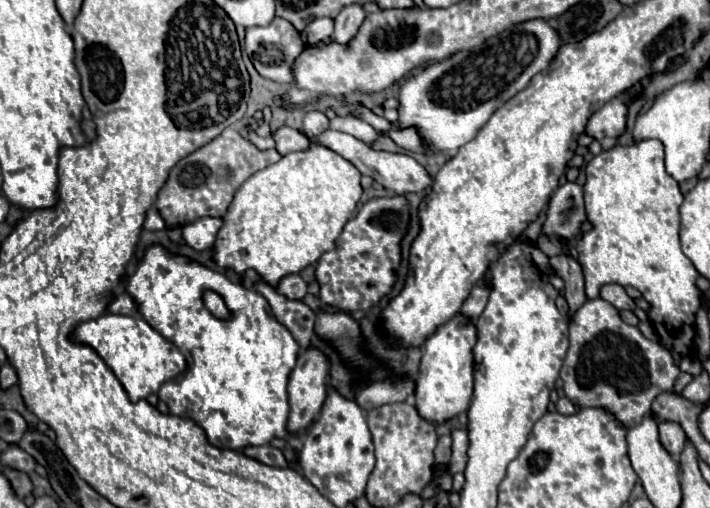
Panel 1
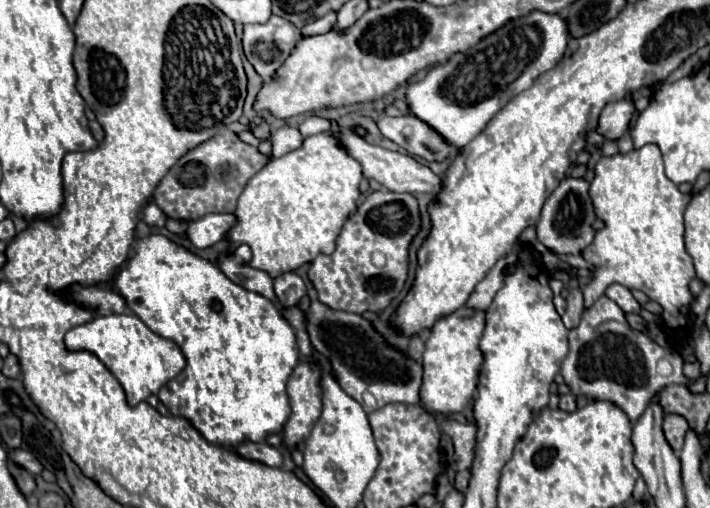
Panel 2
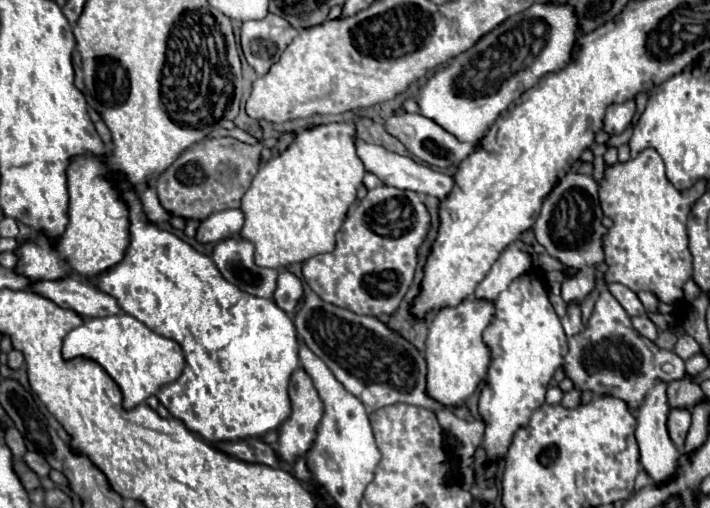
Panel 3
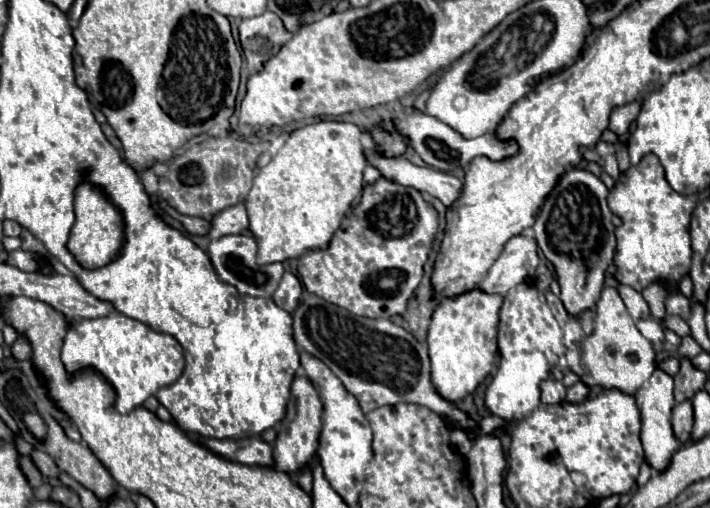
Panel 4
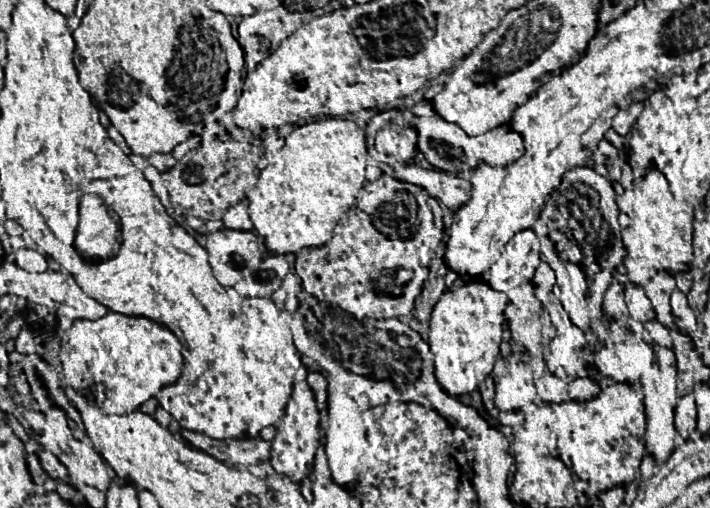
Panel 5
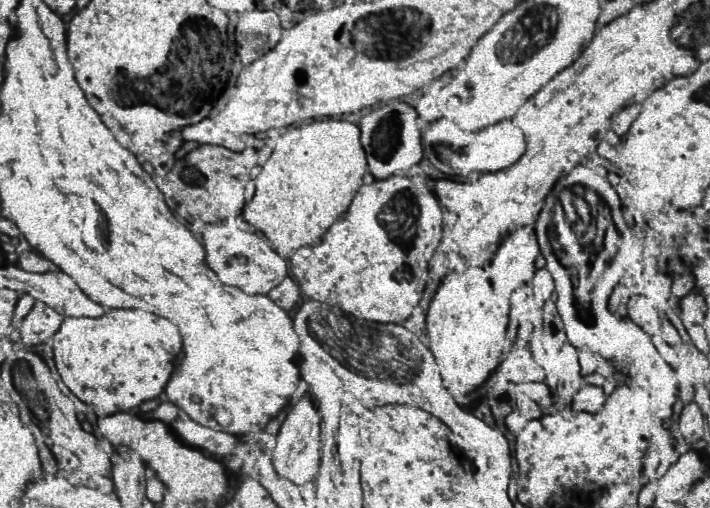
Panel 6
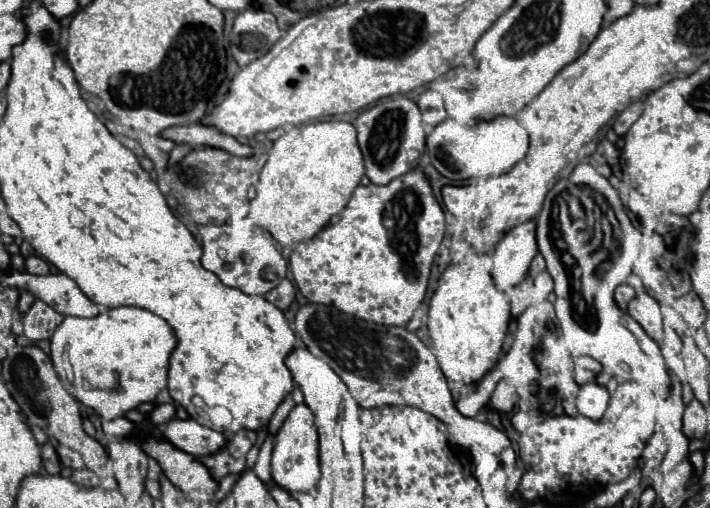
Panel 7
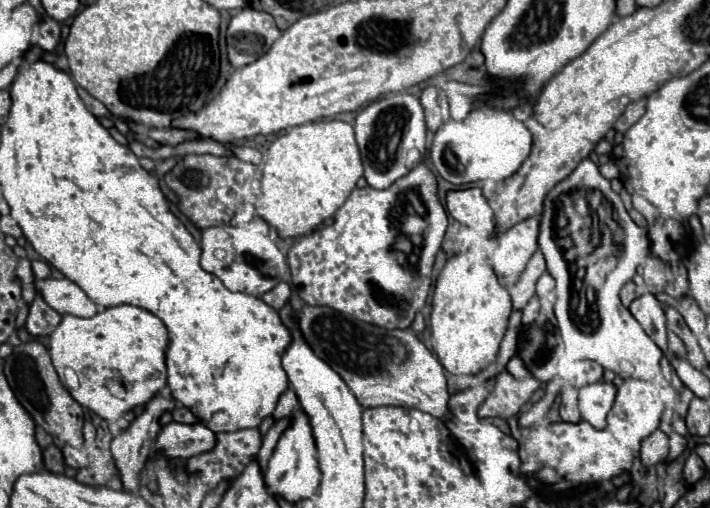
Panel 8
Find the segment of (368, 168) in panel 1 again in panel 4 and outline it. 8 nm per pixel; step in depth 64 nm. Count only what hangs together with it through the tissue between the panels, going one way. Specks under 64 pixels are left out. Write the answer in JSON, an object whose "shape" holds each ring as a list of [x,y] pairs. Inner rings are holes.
{"shape":[[[366,150],[366,158],[386,178],[402,186],[412,186],[418,192],[426,192],[438,198],[444,206],[452,206],[460,198],[462,180],[448,172],[434,170],[430,166],[416,166],[406,158],[384,158],[376,150]]]}

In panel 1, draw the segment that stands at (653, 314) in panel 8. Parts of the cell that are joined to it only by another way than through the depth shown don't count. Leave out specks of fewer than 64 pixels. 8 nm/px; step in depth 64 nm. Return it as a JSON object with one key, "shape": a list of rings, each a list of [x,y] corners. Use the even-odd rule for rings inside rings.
{"shape":[[[608,284],[600,290],[600,298],[604,298],[606,302],[614,304],[618,310],[634,310],[636,304],[634,300],[626,294],[626,290],[620,284]]]}

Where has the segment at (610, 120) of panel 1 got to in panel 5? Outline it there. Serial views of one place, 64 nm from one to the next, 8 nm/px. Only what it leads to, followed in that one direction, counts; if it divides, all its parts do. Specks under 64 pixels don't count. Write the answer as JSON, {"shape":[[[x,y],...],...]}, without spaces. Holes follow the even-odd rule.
{"shape":[[[632,102],[626,110],[620,110],[614,120],[612,120],[612,130],[618,134],[618,136],[626,136],[630,126],[634,124],[634,120],[638,118],[638,114],[642,112],[642,102]]]}

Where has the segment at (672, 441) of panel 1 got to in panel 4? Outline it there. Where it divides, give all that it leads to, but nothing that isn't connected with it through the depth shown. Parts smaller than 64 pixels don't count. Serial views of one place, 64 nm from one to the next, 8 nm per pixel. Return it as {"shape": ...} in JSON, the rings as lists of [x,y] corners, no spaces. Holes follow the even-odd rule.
{"shape":[[[684,400],[684,404],[676,404],[672,410],[672,428],[680,442],[688,442],[692,438],[692,424],[694,424],[692,402]]]}

